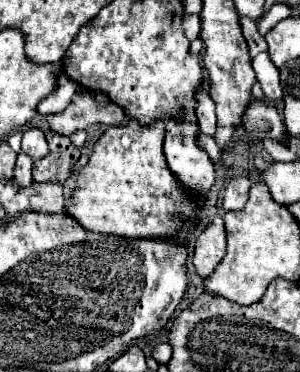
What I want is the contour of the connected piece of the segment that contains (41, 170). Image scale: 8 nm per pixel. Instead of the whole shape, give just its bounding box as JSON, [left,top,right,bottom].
[33,130,79,182]

